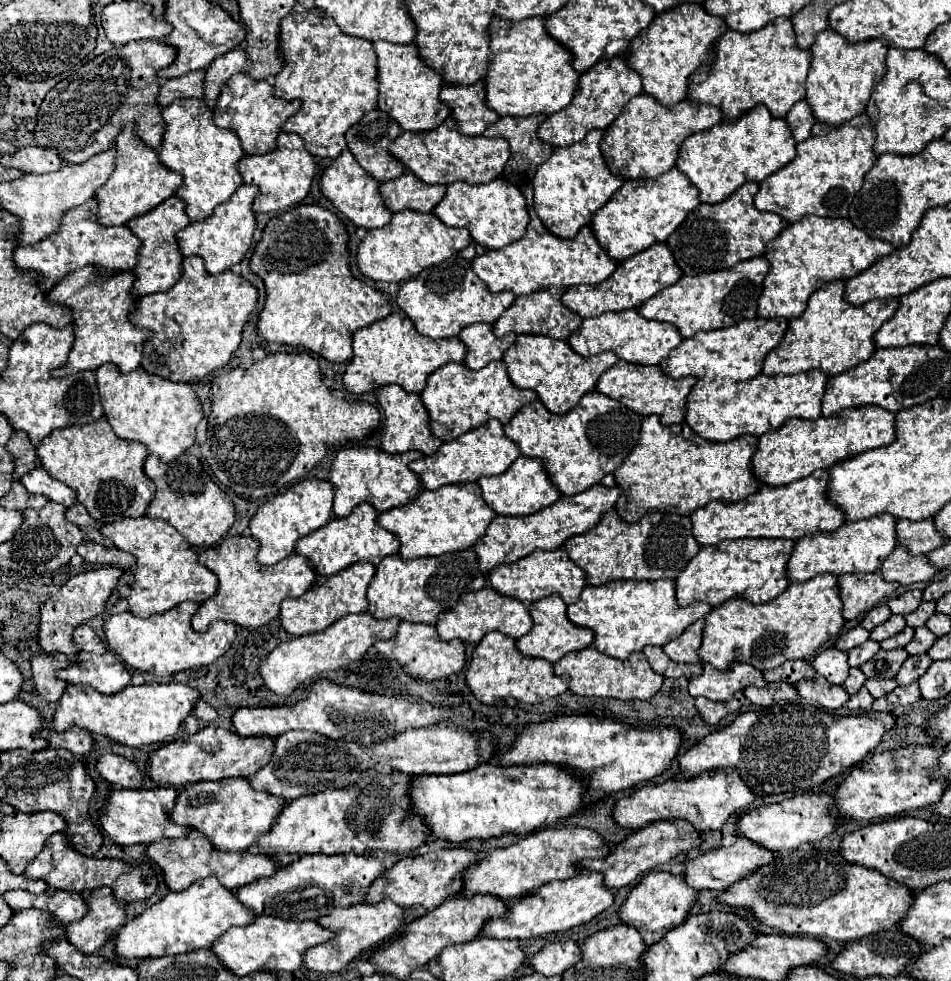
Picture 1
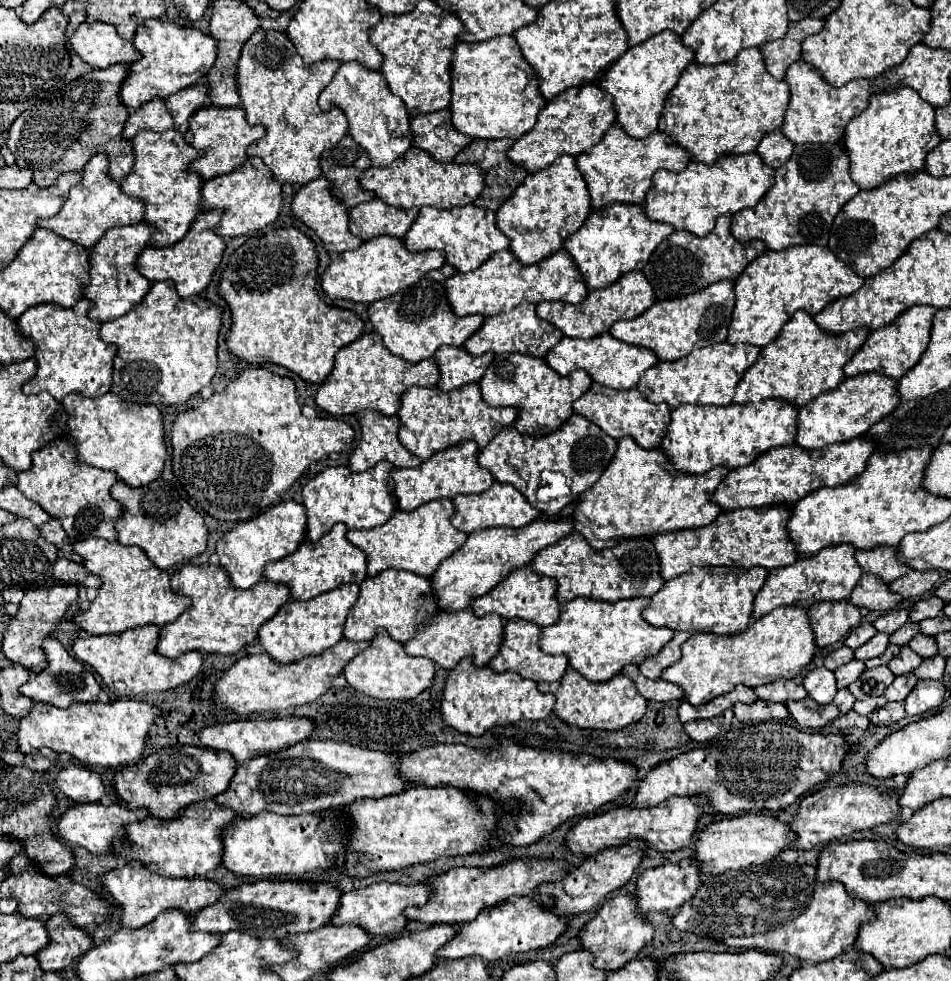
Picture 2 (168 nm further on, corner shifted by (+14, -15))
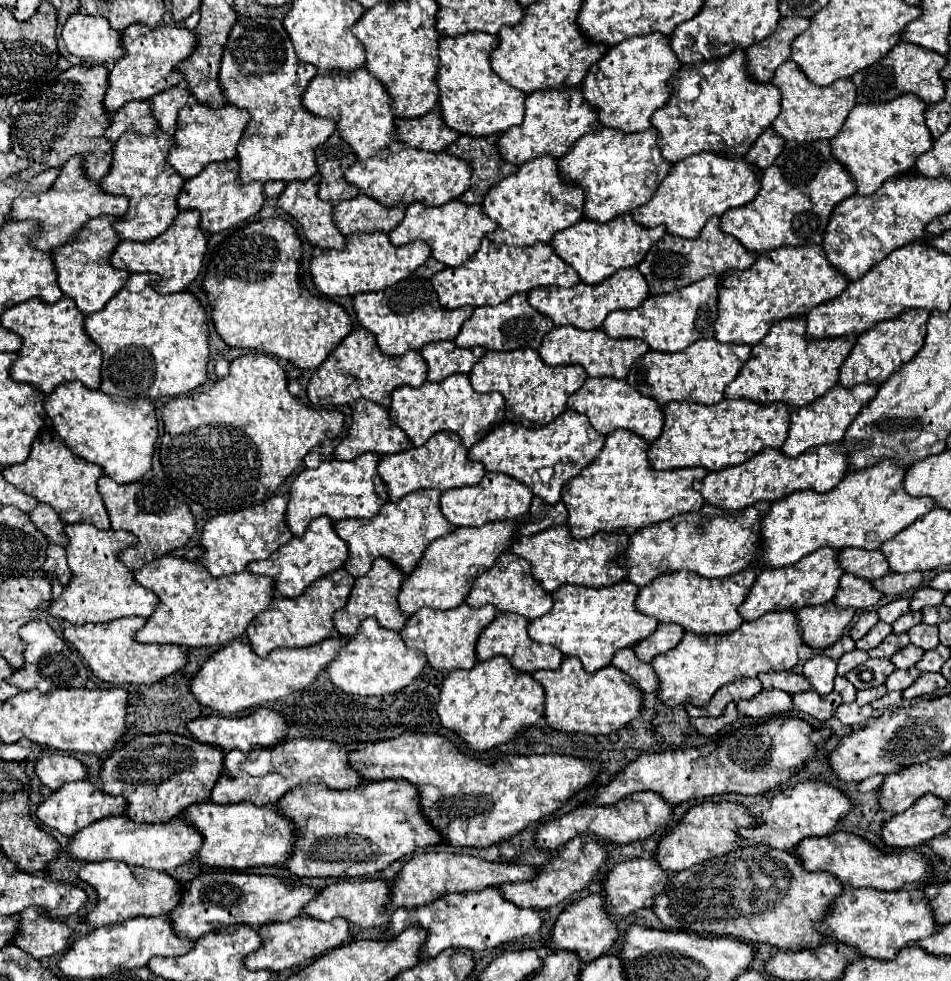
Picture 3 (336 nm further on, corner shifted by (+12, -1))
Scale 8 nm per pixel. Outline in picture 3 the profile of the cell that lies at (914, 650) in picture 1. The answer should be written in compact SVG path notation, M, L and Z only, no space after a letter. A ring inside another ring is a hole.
M907 645L907 647L903 647L901 651L897 651L893 657L891 657L891 661L897 665L897 669L909 669L909 667L913 667L921 657L923 657L923 649L921 647L915 647L915 645Z

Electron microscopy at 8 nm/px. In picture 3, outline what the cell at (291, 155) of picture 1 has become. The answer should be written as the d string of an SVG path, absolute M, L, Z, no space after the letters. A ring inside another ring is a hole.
M221 161L221 163L209 163L205 169L197 175L185 181L177 205L179 209L195 209L201 213L201 229L205 233L219 233L225 231L249 217L253 217L265 203L263 195L263 183L249 183L249 185L239 185L237 177L237 161Z

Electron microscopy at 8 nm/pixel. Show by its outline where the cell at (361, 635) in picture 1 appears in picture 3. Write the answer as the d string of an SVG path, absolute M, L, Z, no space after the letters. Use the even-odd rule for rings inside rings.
M331 637L309 647L279 647L273 649L267 657L255 655L249 643L235 639L229 645L215 651L191 677L189 689L199 701L199 705L215 709L219 713L237 713L249 707L263 705L267 701L277 701L293 691L305 689L315 677L323 671L327 663L337 655L343 645L343 637Z

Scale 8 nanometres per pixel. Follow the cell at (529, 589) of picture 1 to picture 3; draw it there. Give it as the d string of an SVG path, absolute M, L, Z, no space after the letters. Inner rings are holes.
M505 551L497 557L495 565L491 569L487 569L483 575L479 575L469 591L469 595L465 597L465 603L469 607L483 607L487 603L491 603L497 611L503 611L503 613L517 613L517 615L523 615L525 619L537 619L541 615L547 613L547 609L551 609L553 605L553 599L549 593L545 593L531 577L531 569L527 565L525 559L517 557L515 553L511 551Z

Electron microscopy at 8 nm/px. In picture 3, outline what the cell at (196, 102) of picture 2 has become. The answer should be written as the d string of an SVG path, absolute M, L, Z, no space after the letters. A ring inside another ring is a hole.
M171 87L151 99L151 115L157 121L157 127L167 135L173 135L177 129L177 113L183 105L191 101L187 87Z

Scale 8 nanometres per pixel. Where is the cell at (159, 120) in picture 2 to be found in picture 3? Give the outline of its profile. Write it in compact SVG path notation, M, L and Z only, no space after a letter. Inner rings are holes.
M131 101L123 105L111 119L111 125L105 129L105 139L115 143L121 133L153 133L157 129L155 119L151 117L151 103L149 101Z

